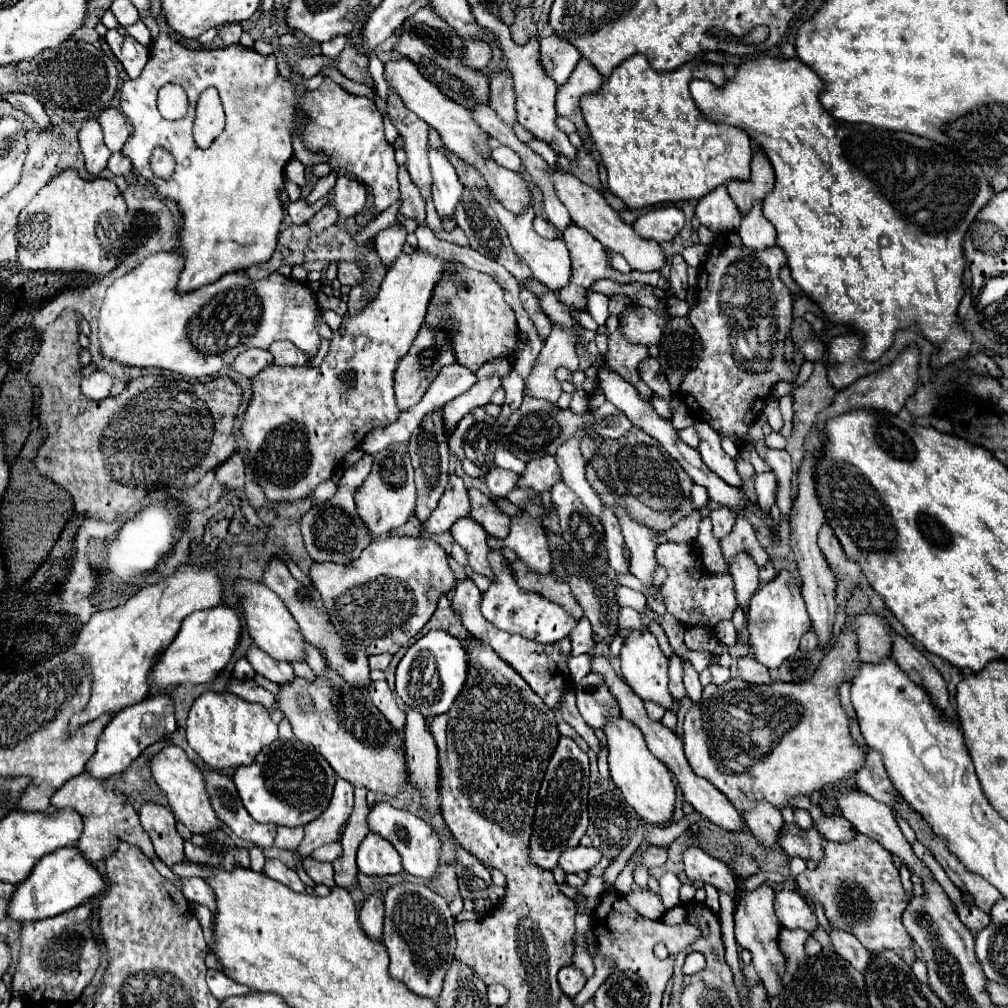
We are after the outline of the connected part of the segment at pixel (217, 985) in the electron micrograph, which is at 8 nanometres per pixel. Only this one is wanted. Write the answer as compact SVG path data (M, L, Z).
M216 969L208 971L208 987L210 987L212 995L216 999L220 999L220 1001L224 1001L226 997L232 997L232 995L246 995L246 993L250 993L250 989L246 985L236 983L234 979L226 977L222 971L216 971Z

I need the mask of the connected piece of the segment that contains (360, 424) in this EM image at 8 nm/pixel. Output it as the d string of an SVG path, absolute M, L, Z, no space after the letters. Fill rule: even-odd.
M414 249L412 255L402 253L390 267L374 301L358 315L344 315L344 323L334 331L330 351L318 367L280 367L268 365L254 377L254 395L244 415L242 435L248 439L248 461L254 477L270 501L294 501L314 493L314 489L332 477L344 455L356 449L364 437L376 427L388 427L398 419L394 399L396 363L406 355L418 335L432 291L444 275L444 261L426 251Z

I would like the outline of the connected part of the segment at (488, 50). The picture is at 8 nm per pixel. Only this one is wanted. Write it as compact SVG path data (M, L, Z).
M476 39L468 41L464 63L468 63L470 67L486 69L488 63L490 63L490 59L492 59L492 47L488 43L478 43Z

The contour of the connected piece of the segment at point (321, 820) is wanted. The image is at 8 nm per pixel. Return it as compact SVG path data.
M338 777L328 809L318 819L314 819L304 827L306 835L296 851L302 857L308 857L312 855L314 849L322 847L324 843L338 841L344 831L344 823L352 813L352 805L354 805L354 787Z

